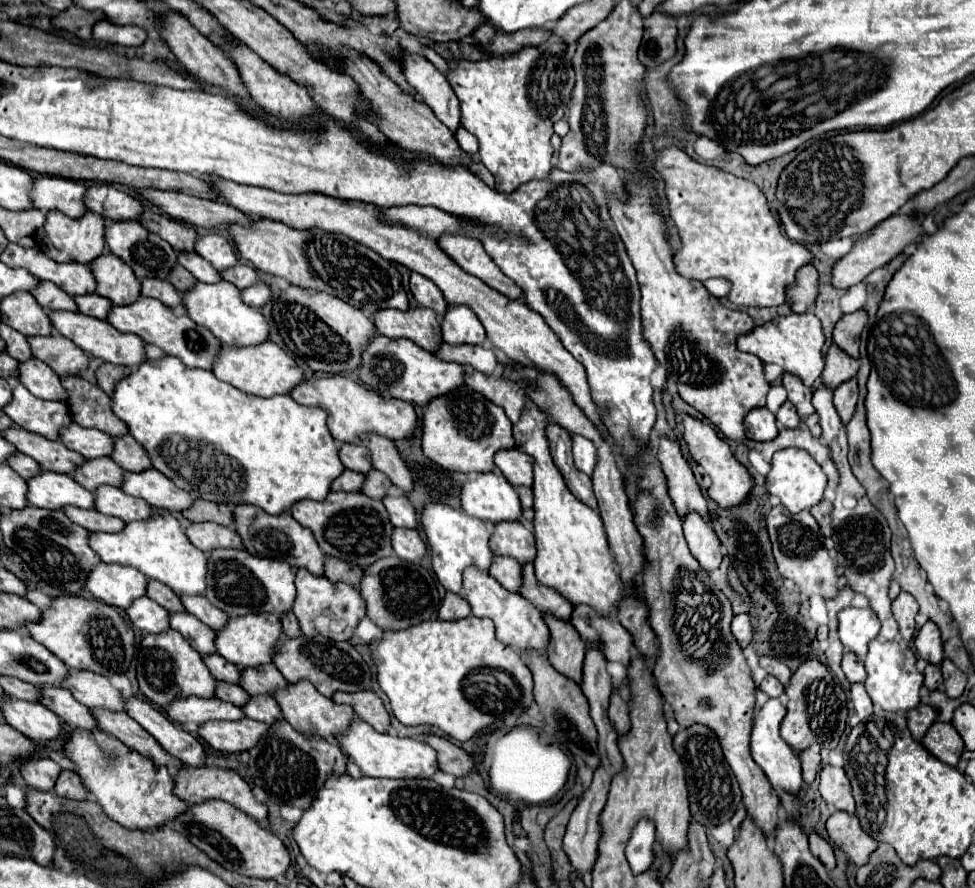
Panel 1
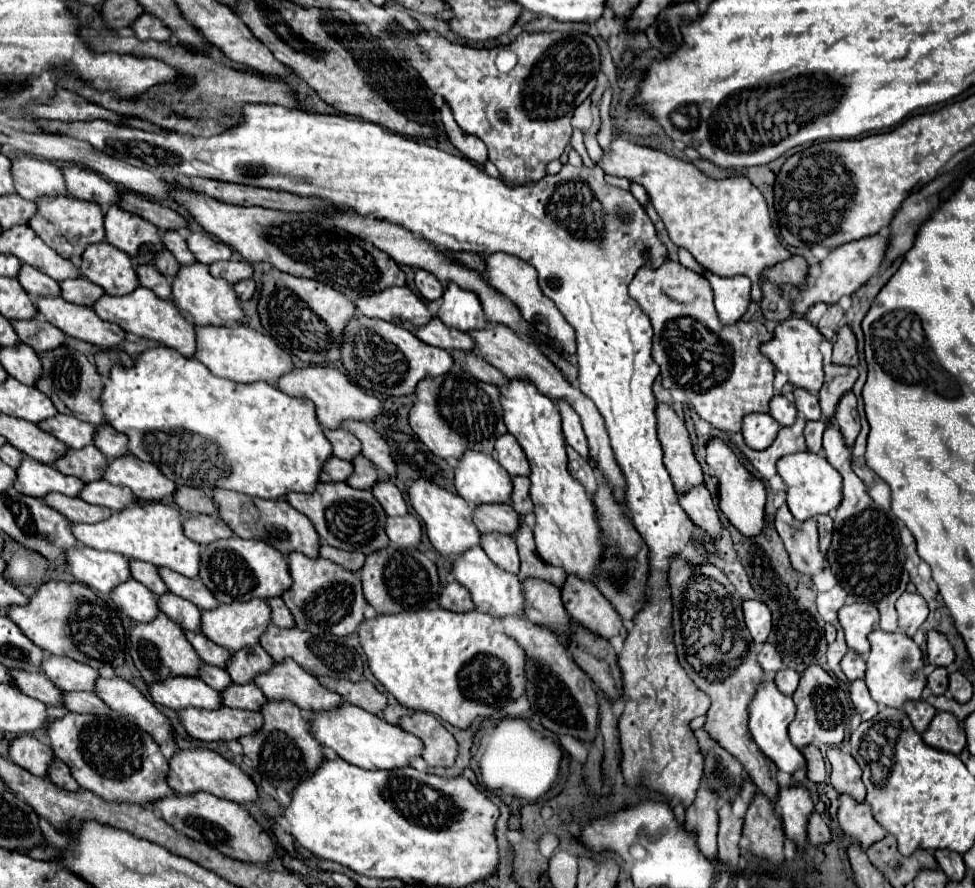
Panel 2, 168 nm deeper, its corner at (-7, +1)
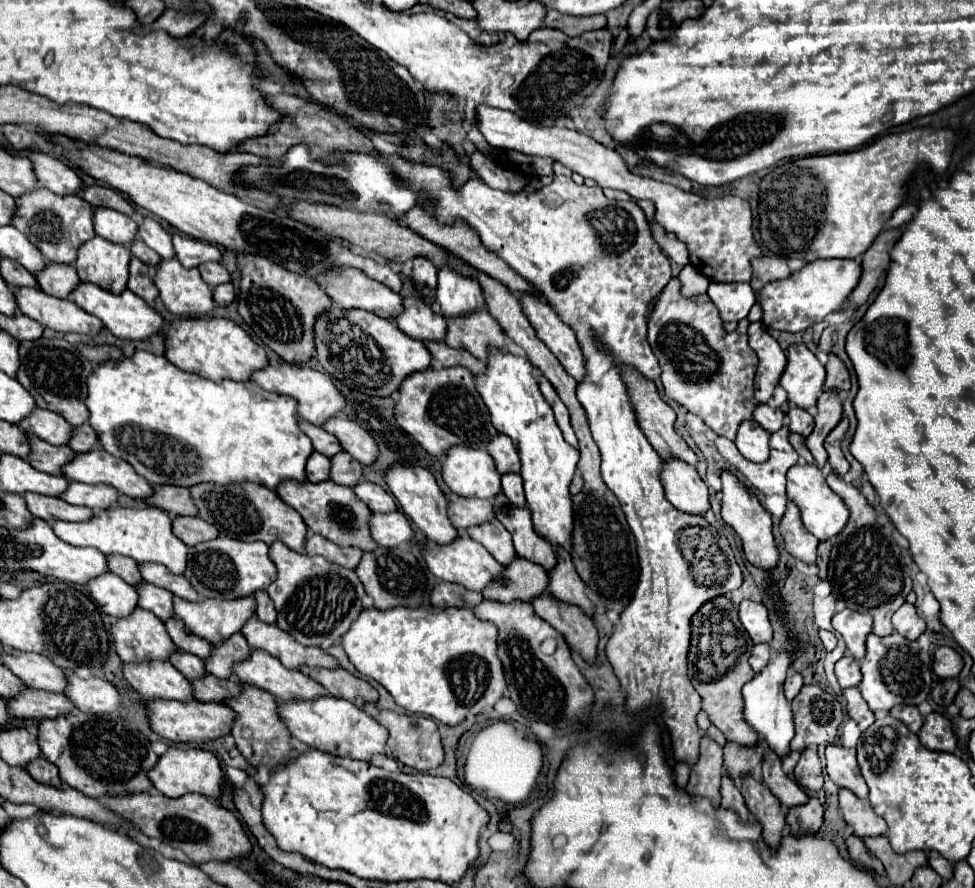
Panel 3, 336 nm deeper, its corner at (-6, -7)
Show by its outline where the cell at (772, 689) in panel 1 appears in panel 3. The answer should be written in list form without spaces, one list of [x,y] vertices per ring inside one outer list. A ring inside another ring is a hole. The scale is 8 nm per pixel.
[[[790,673],[788,677],[786,677],[786,683],[784,683],[784,691],[786,691],[786,699],[788,701],[792,701],[798,693],[800,693],[800,689],[802,689],[802,675],[800,673]]]

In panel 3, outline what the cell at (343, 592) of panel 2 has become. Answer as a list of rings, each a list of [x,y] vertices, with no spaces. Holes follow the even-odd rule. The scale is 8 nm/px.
[[[274,541],[268,555],[278,571],[276,579],[266,589],[278,611],[276,625],[290,633],[300,645],[326,645],[338,641],[362,611],[364,587],[358,575],[324,557],[294,553],[286,549],[282,541]]]

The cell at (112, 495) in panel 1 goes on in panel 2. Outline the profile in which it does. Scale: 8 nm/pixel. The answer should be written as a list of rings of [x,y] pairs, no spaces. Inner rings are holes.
[[[103,479],[87,483],[83,487],[83,491],[81,491],[79,497],[83,501],[87,501],[87,503],[107,507],[113,513],[123,511],[123,509],[127,509],[127,507],[131,507],[135,503],[135,495],[131,493],[131,489],[127,489],[127,487],[115,487],[109,481],[103,481]]]

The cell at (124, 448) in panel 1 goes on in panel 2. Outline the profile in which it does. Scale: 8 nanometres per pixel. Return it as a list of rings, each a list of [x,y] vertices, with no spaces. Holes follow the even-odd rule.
[[[101,425],[97,427],[95,433],[95,447],[107,457],[107,459],[119,459],[129,455],[127,453],[127,437],[113,429],[111,425]]]

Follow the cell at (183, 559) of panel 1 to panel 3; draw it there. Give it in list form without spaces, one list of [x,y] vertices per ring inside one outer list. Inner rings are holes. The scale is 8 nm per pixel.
[[[112,507],[96,513],[90,521],[70,523],[70,521],[54,521],[54,533],[76,547],[94,547],[104,555],[120,553],[132,557],[134,561],[154,561],[166,565],[172,573],[182,575],[188,561],[188,547],[172,533],[172,519],[166,511],[158,507]]]

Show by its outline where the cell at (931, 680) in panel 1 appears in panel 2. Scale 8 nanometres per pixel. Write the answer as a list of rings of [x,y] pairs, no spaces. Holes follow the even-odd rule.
[[[937,667],[929,677],[929,689],[935,693],[935,695],[943,695],[947,691],[947,677],[949,677],[949,669],[945,667]]]

